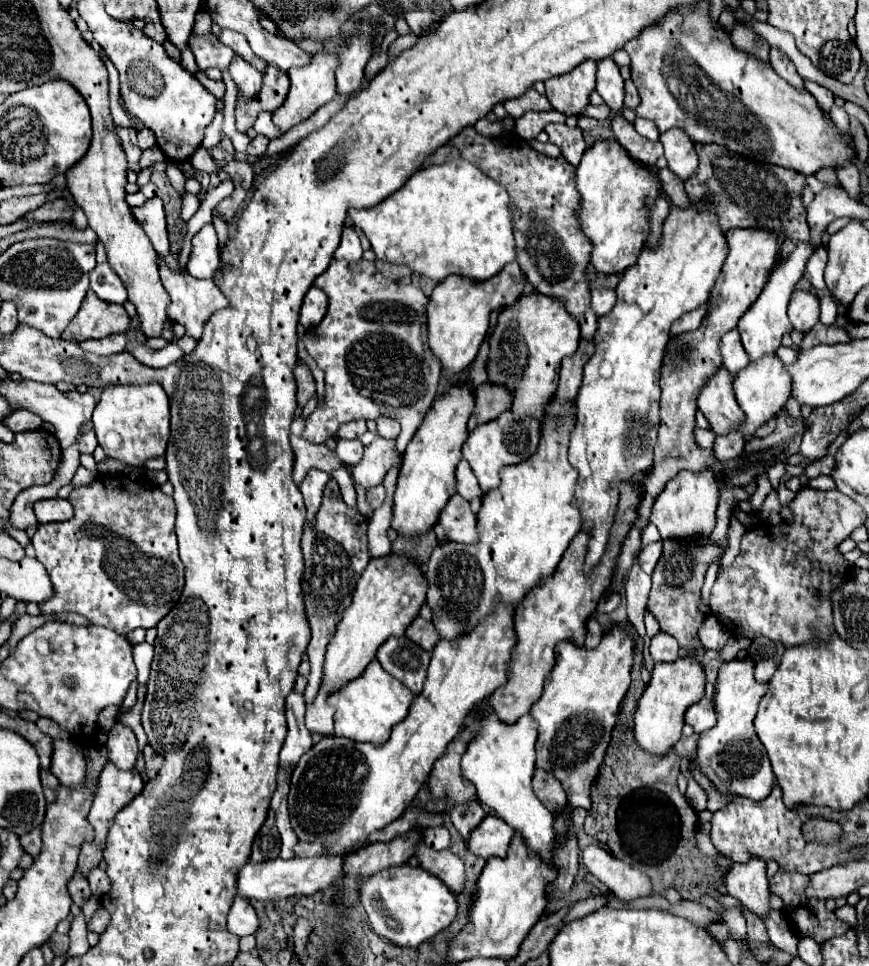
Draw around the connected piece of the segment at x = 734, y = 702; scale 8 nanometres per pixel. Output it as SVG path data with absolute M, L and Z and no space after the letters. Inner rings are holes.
M730 660L720 666L714 694L714 710L718 716L718 724L700 736L696 756L696 762L718 788L718 792L738 794L752 800L764 800L774 786L770 760L752 724L758 704L762 696L768 692L766 686L768 684L756 682L752 660Z

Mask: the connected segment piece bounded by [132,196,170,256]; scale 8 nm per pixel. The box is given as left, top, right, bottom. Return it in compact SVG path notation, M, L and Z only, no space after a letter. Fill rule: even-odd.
M158 196L146 200L140 208L132 208L132 216L136 216L136 222L144 228L154 250L160 256L168 256L170 242L166 234L166 218L164 218L162 200Z

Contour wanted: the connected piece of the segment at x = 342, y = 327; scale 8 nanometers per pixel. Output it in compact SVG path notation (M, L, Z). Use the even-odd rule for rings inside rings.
M332 260L328 270L322 272L316 282L314 282L318 288L322 288L328 296L328 312L324 316L324 320L316 326L316 328L308 329L306 336L304 336L304 344L306 344L306 350L308 354L316 360L316 364L324 370L324 384L326 384L326 390L324 390L324 402L316 406L316 410L304 420L304 432L302 432L302 438L312 442L312 444L324 444L330 436L336 436L338 432L338 426L340 424L346 424L346 422L352 422L352 420L358 420L358 418L378 418L380 414L382 416L390 416L390 418L396 418L400 422L401 432L396 439L396 449L400 452L404 452L406 444L412 440L414 432L418 430L418 426L422 424L428 408L432 406L434 398L436 398L436 388L438 388L438 382L440 382L440 360L436 360L436 356L432 356L432 350L428 348L426 344L426 306L428 306L428 298L424 296L424 292L412 284L408 286L398 286L394 280L390 278L384 278L374 262L368 262L368 260L358 260L358 262L348 262L348 260Z

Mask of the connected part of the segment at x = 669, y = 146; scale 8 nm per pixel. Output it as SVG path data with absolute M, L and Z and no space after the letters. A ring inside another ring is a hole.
M670 128L668 132L662 132L660 142L664 146L668 168L678 178L688 180L698 168L698 154L694 150L694 142L688 140L688 134L680 132L680 128Z

